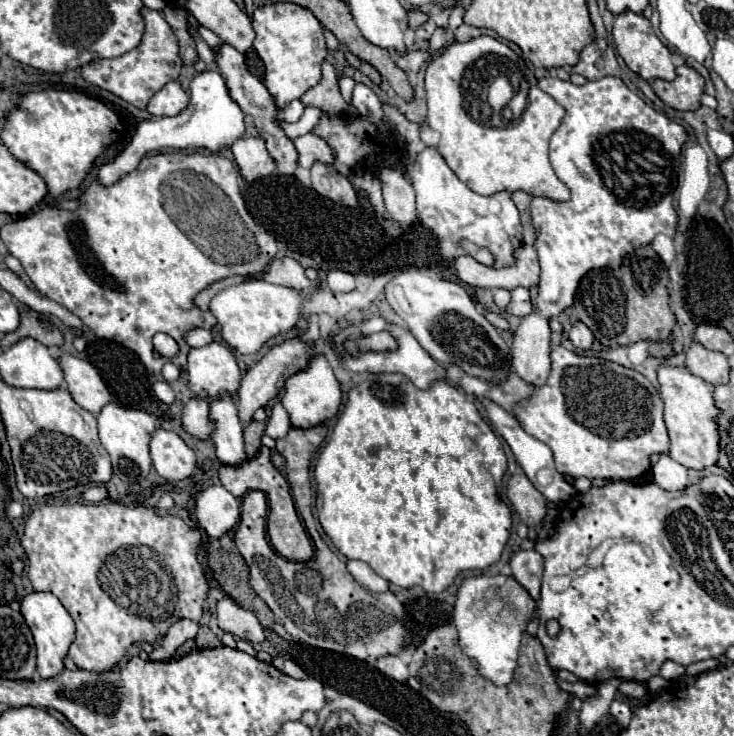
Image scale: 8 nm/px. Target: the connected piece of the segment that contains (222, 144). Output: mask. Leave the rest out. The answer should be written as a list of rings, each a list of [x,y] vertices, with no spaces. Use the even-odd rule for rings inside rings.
[[[205,70],[191,80],[189,104],[177,116],[165,116],[165,118],[155,118],[153,122],[149,122],[149,120],[141,122],[133,140],[129,142],[129,146],[115,160],[111,160],[109,164],[103,164],[99,168],[97,180],[105,182],[105,186],[117,182],[117,178],[121,178],[121,174],[127,174],[129,170],[137,168],[143,154],[147,154],[149,150],[157,150],[157,148],[181,148],[181,150],[207,148],[211,152],[227,150],[233,142],[237,142],[239,138],[245,136],[243,118],[245,118],[245,114],[241,112],[237,102],[231,98],[223,76],[217,70]]]

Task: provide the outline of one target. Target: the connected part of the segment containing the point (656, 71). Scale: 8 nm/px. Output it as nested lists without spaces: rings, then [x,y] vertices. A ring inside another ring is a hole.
[[[625,10],[615,16],[613,22],[613,42],[617,46],[617,52],[625,60],[625,64],[639,74],[641,78],[653,82],[655,78],[663,80],[673,80],[675,78],[675,66],[671,60],[671,50],[657,38],[657,34],[651,28],[651,22],[643,14],[635,14],[631,10]]]

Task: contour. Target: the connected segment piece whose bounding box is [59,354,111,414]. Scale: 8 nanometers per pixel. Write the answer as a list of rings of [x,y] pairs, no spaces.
[[[61,356],[61,368],[65,374],[65,382],[69,392],[73,394],[75,402],[91,414],[99,414],[105,404],[111,402],[111,392],[107,390],[105,382],[97,374],[97,370],[75,356]]]

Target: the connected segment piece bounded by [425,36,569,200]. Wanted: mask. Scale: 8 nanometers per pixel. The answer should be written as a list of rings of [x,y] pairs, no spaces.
[[[480,36],[469,42],[455,42],[435,56],[425,72],[427,92],[427,124],[441,134],[439,152],[447,166],[477,194],[495,194],[497,190],[525,190],[533,196],[547,196],[553,200],[569,200],[569,188],[557,178],[549,162],[549,138],[559,128],[565,110],[549,94],[537,88],[537,78],[527,70],[529,98],[521,118],[509,126],[485,126],[475,122],[463,106],[461,74],[487,54],[498,54],[501,58],[519,60],[519,56],[505,44],[490,36]]]

